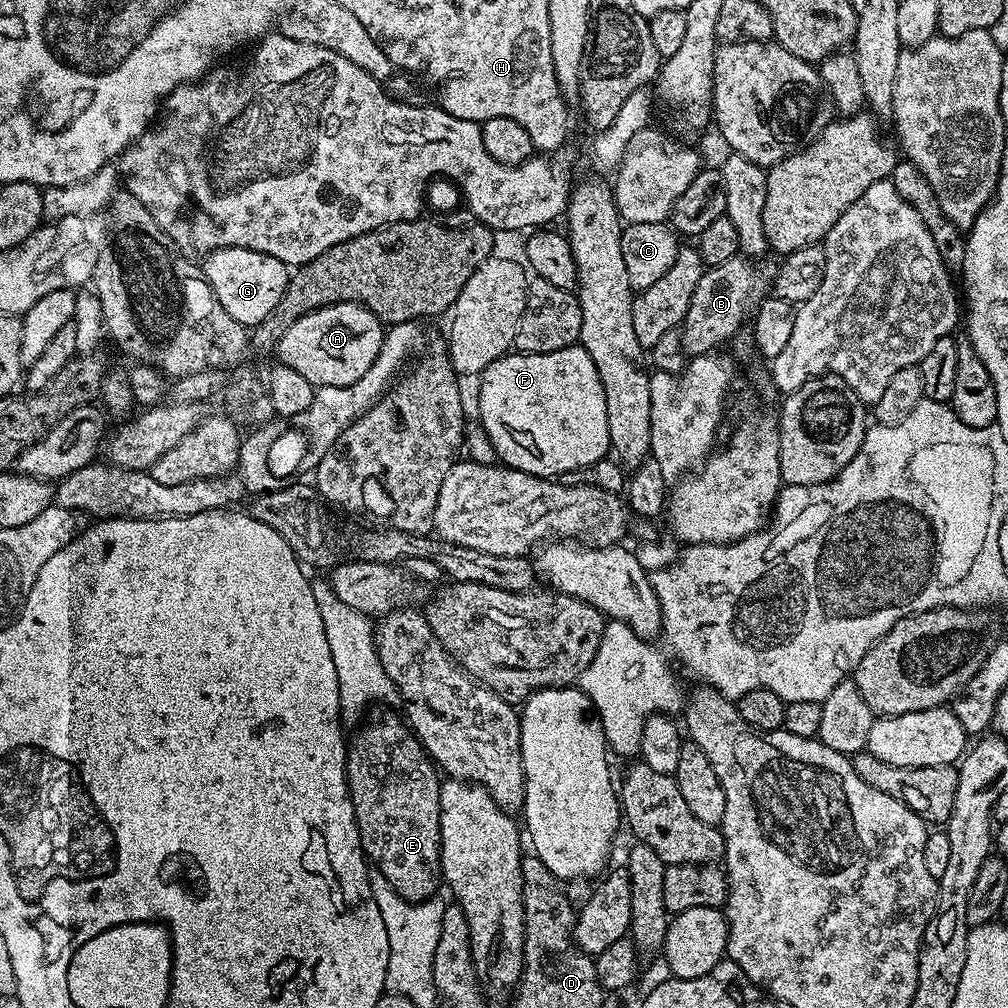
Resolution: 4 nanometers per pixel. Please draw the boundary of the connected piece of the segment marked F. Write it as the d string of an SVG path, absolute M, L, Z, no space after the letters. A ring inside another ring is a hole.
M573 346L571 348L563 348L562 350L554 350L553 352L543 352L542 354L534 354L533 352L523 353L519 350L513 351L507 356L500 356L494 362L490 362L490 366L479 377L478 383L480 383L479 423L484 425L486 434L490 434L490 442L494 442L494 450L497 457L507 467L514 468L519 472L525 472L531 476L564 478L567 472L576 472L579 468L584 468L584 470L591 469L592 465L597 464L599 460L605 459L609 455L612 439L610 438L606 394L602 386L602 378L594 366L594 358L590 358L590 354L583 346Z

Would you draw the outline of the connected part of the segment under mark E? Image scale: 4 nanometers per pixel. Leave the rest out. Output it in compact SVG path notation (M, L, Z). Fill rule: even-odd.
M382 714L364 725L349 743L348 791L355 808L360 844L365 857L387 878L406 900L423 902L442 880L440 869L440 785L441 777L418 736L392 714Z

